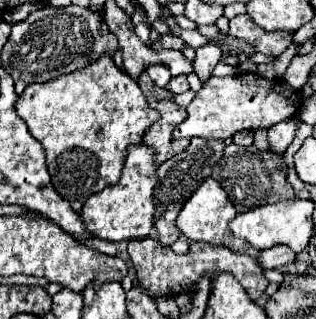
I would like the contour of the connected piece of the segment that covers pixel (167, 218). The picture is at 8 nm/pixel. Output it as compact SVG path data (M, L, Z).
M193 138L189 148L177 156L173 156L171 160L167 160L165 164L161 164L155 170L157 176L157 184L155 184L155 228L159 234L159 244L161 246L171 246L179 236L179 228L175 226L175 218L179 216L183 204L187 202L187 198L203 184L203 180L207 176L211 176L211 168L213 164L223 156L225 150L225 142L217 140L217 138Z

